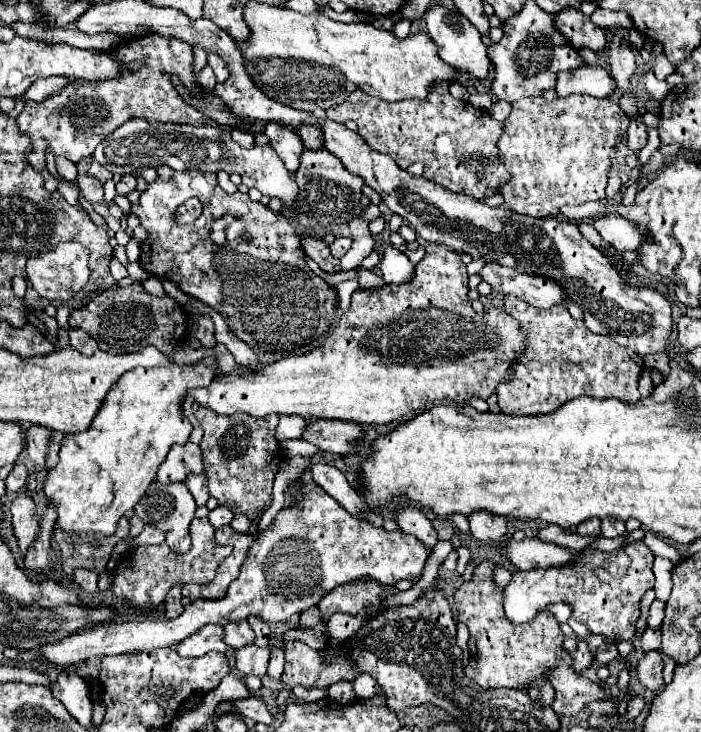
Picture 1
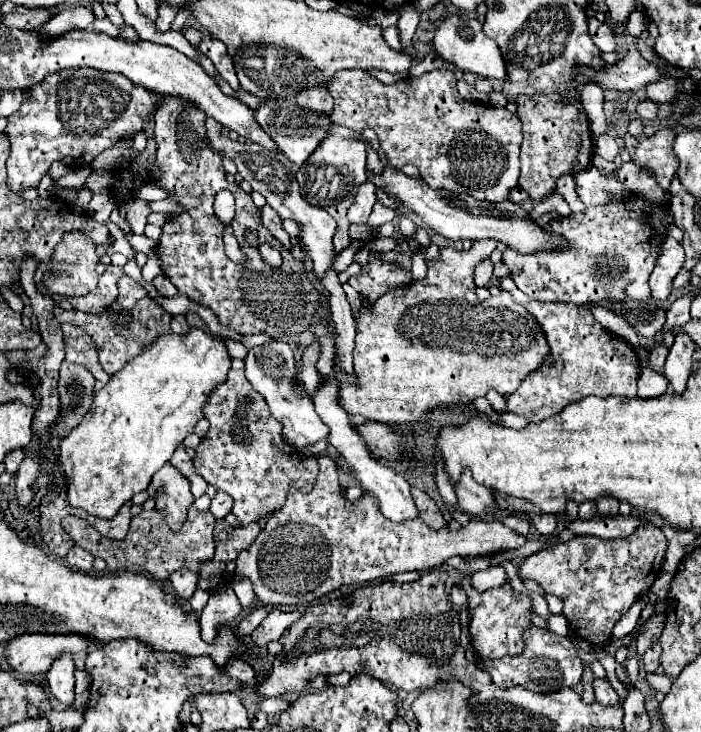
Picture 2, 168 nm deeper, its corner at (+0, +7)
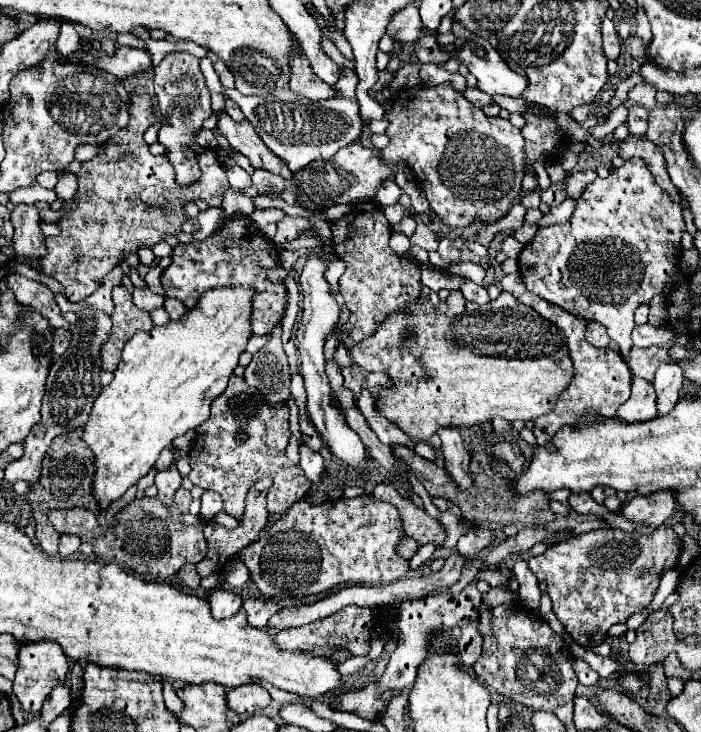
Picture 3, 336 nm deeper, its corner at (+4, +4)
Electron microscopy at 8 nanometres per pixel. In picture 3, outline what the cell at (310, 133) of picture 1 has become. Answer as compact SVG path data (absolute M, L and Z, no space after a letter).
M295 58L291 62L291 80L289 86L295 94L301 94L309 100L323 100L323 98L331 98L333 88L327 86L325 82L319 82L319 78L315 76L315 72L309 66L307 58Z

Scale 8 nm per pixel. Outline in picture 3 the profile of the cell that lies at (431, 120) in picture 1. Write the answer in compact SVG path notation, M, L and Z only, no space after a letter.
M451 82L439 86L415 86L399 92L393 102L393 108L385 112L389 120L387 136L389 146L381 150L381 158L387 164L405 162L411 166L411 172L417 178L417 184L423 188L433 212L451 228L465 228L473 222L495 222L505 216L513 200L521 192L523 180L523 134L505 118L485 116L479 106L467 102L463 94L455 92Z

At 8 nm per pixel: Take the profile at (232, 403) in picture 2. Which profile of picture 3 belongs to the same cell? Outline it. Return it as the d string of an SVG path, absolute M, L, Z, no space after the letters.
M231 376L225 392L213 400L211 418L197 426L197 440L189 452L189 480L195 486L221 494L225 512L233 518L241 518L245 510L245 496L251 484L259 478L271 478L271 490L267 492L269 514L283 514L293 502L303 500L311 492L311 482L299 466L291 464L285 456L289 432L289 408L269 406L259 390L245 384L241 376Z

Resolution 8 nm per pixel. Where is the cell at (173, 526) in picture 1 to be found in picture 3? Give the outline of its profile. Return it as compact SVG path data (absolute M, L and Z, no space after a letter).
M173 464L169 470L159 470L159 472L155 474L155 486L157 486L157 490L159 490L159 492L157 492L157 498L159 498L163 504L171 506L175 492L181 488L181 474L179 474L179 470L175 468L175 464Z

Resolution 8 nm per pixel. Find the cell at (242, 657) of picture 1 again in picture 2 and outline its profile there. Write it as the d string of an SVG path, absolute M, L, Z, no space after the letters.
M271 609L267 619L251 633L253 645L255 647L265 647L269 641L281 639L281 635L299 619L303 617L305 611L281 611L281 609Z

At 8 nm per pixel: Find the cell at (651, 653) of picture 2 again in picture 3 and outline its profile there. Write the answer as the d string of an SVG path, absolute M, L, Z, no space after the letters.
M659 610L653 614L653 620L645 620L637 628L637 640L629 646L627 654L639 670L649 670L675 652L677 644L669 610Z

